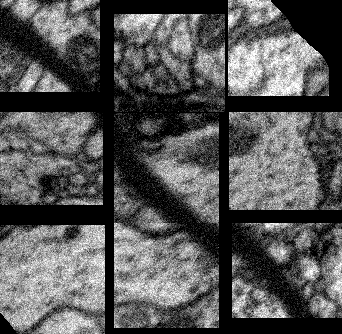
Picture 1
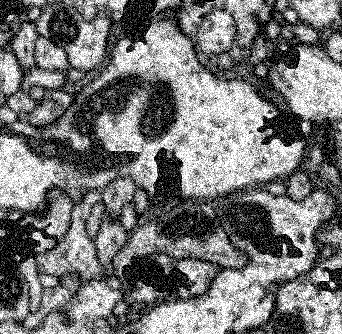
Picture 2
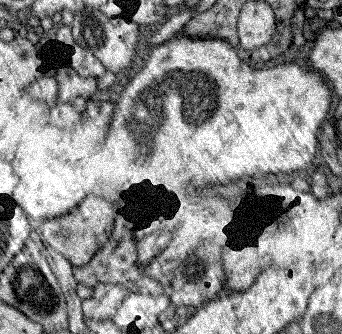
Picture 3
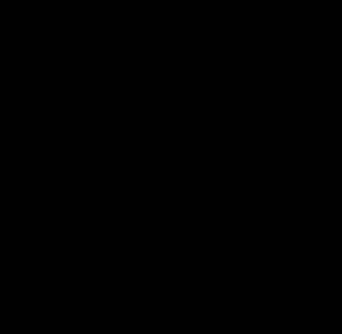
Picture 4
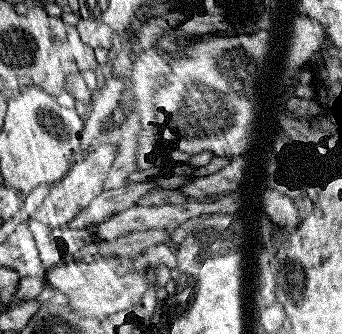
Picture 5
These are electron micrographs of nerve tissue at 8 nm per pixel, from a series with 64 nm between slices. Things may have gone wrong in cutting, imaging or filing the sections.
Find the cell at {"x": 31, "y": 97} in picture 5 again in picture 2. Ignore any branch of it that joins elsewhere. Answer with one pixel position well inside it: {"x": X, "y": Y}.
{"x": 155, "y": 126}

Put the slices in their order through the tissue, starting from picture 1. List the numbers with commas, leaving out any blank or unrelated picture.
1, 2, 3, 5

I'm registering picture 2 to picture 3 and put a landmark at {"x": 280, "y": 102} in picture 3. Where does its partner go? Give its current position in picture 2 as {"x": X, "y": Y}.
{"x": 241, "y": 117}

